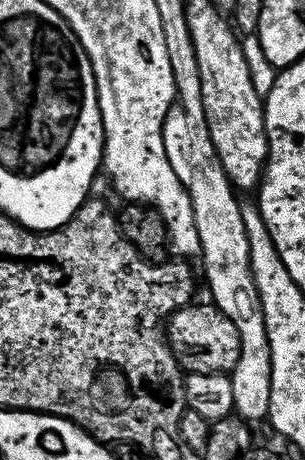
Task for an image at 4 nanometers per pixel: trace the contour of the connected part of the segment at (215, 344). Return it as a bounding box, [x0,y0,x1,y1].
[167,302,239,374]

